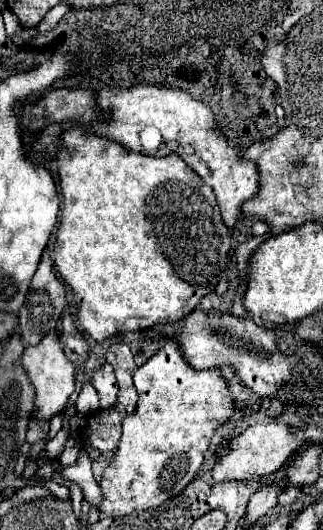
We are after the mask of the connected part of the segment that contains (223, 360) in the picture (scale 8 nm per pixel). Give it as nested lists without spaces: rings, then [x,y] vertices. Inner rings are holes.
[[[195,310],[187,318],[183,318],[181,322],[173,324],[173,326],[157,326],[157,328],[151,328],[147,332],[149,334],[165,332],[169,338],[175,338],[179,342],[179,346],[183,346],[183,354],[187,354],[187,360],[191,362],[191,366],[195,366],[195,370],[205,370],[205,368],[211,368],[211,366],[233,366],[235,372],[245,382],[245,386],[249,390],[257,392],[257,396],[273,396],[273,394],[277,394],[279,386],[289,382],[291,376],[295,376],[295,370],[303,368],[303,364],[299,364],[297,358],[281,354],[277,350],[273,332],[269,328],[257,326],[253,322],[253,318],[235,318],[231,314],[211,314],[211,316],[207,316],[207,312],[203,312],[203,310]]]

